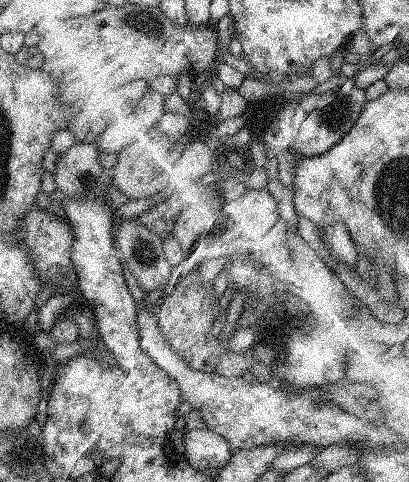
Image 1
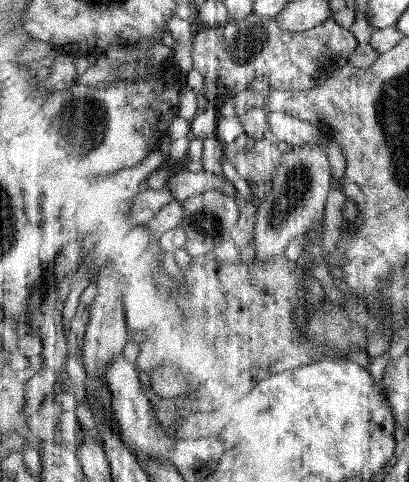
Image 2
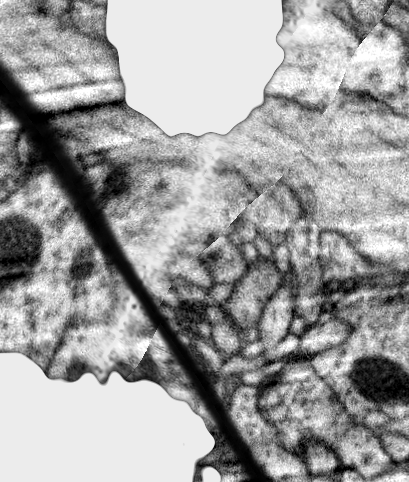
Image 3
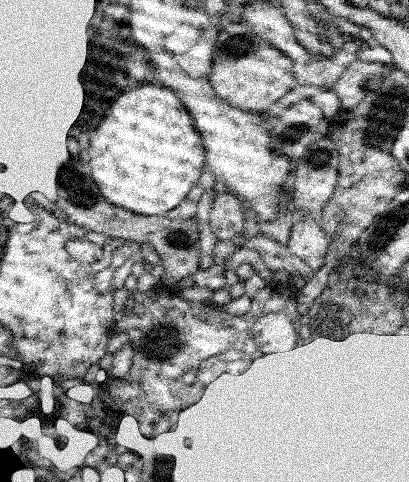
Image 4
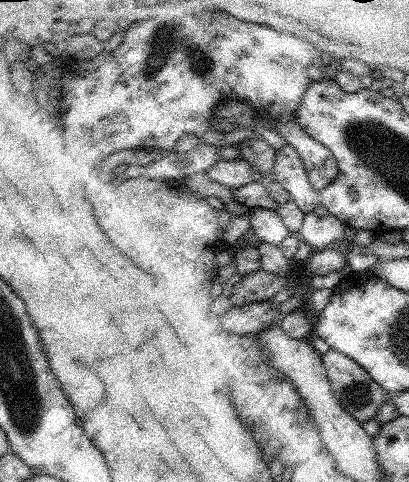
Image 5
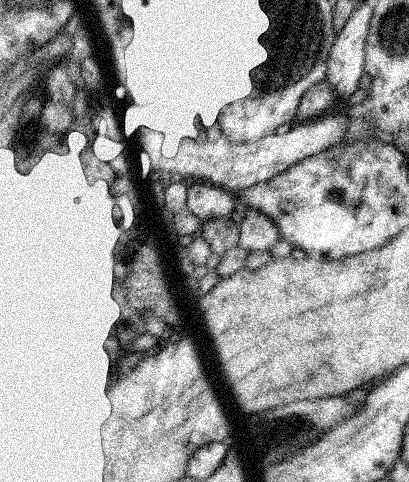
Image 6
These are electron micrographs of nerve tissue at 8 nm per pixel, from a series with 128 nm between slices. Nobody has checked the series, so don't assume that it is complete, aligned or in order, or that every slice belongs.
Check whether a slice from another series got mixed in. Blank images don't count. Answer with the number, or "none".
4

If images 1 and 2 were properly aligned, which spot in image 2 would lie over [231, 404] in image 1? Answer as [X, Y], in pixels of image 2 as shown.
[174, 409]

